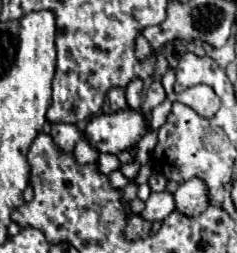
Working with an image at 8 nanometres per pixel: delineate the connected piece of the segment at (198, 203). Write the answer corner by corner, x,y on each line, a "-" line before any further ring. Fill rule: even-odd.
196,177
182,183
174,193
174,201
180,213
184,213
186,217
198,217
208,207
208,195
204,183

